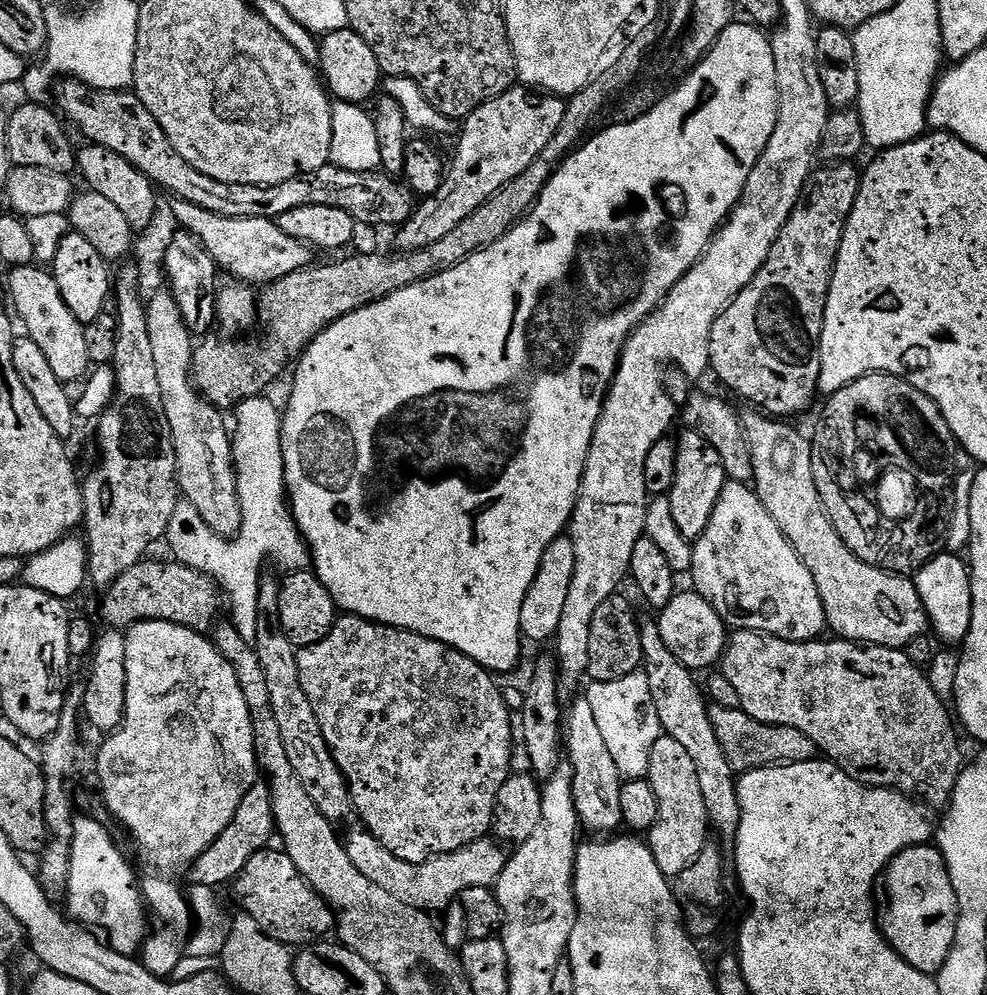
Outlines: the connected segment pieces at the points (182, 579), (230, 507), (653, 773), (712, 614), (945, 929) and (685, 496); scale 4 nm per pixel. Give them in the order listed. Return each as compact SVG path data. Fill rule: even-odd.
M145 558L130 566L130 570L126 570L126 574L117 578L103 593L100 616L108 623L105 625L112 630L130 630L136 624L157 620L186 626L195 632L211 633L217 627L220 604L222 608L220 585L214 578L182 563L163 564L152 559Z
M170 294L156 296L147 301L148 317L146 330L150 330L150 346L154 353L154 366L158 369L158 386L162 386L162 406L166 406L166 422L170 422L170 434L174 438L176 451L176 481L180 483L181 497L202 514L202 522L219 536L233 537L242 526L242 510L236 485L236 465L232 463L232 438L230 424L224 421L225 413L205 400L192 383L192 353L194 337L182 322L182 310Z
M661 734L650 750L650 766L647 780L658 794L658 822L647 833L646 843L658 862L658 870L669 878L682 874L689 868L698 854L710 842L710 825L706 801L702 798L702 786L698 784L698 770L694 770L694 761L690 753L674 738Z
M695 590L687 591L677 591L672 601L659 609L658 623L662 642L666 642L670 654L674 654L674 658L678 658L682 666L693 670L708 667L711 669L721 663L724 650L728 647L730 632L723 618L717 614L710 602L706 602L706 598L699 596Z
M915 844L898 853L887 866L888 913L882 916L882 931L888 945L914 970L935 977L950 958L960 921L960 903L950 882L948 867L939 847Z
M695 430L684 432L680 440L675 441L676 469L674 470L674 486L668 491L666 499L670 502L670 511L674 513L674 523L682 538L695 542L696 539L710 526L710 518L714 515L714 506L718 506L718 498L722 495L724 484L729 478L722 466L722 457L718 450L702 438Z

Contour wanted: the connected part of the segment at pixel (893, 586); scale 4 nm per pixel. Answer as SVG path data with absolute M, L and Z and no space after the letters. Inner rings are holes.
M748 410L752 412L744 412L742 419L744 422L744 437L750 446L750 454L752 455L752 480L754 481L754 491L756 497L762 502L762 506L766 506L766 510L770 514L770 518L774 518L774 522L778 522L778 530L782 530L782 534L786 534L786 538L790 542L790 546L794 546L794 550L798 554L798 558L802 558L802 562L806 566L806 570L810 570L810 574L814 574L814 584L818 586L818 592L822 598L822 606L824 607L824 618L829 629L833 628L835 635L842 640L850 640L861 646L871 646L874 648L899 648L907 649L908 643L914 638L925 635L926 629L929 627L929 620L926 610L923 608L922 598L919 597L915 583L907 575L897 574L895 572L883 572L881 568L870 566L866 562L859 560L856 555L846 546L846 542L836 533L834 526L831 524L830 518L824 509L823 502L820 501L818 487L814 480L814 462L811 461L812 441L807 435L803 436L796 428L791 428L791 423L785 422L780 418L773 418L760 410Z

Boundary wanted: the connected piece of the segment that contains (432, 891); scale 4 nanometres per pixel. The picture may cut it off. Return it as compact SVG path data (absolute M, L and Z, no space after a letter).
M367 830L359 831L346 836L350 862L354 862L354 866L366 874L366 878L382 886L382 890L394 894L398 902L406 902L406 906L429 914L451 909L454 901L466 890L492 888L509 858L509 853L495 839L485 838L457 852L436 856L421 864L411 864L402 862L402 858L394 858L394 854L390 854L390 850L379 844Z

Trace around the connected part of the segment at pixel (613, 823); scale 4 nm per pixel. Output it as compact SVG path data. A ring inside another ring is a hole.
M580 698L569 707L566 712L566 758L572 765L572 793L574 794L574 806L580 815L581 825L588 828L592 834L612 834L623 825L622 818L622 779L618 765L614 763L613 756L602 738L598 721L594 718L594 710L590 710L590 702L587 698Z

